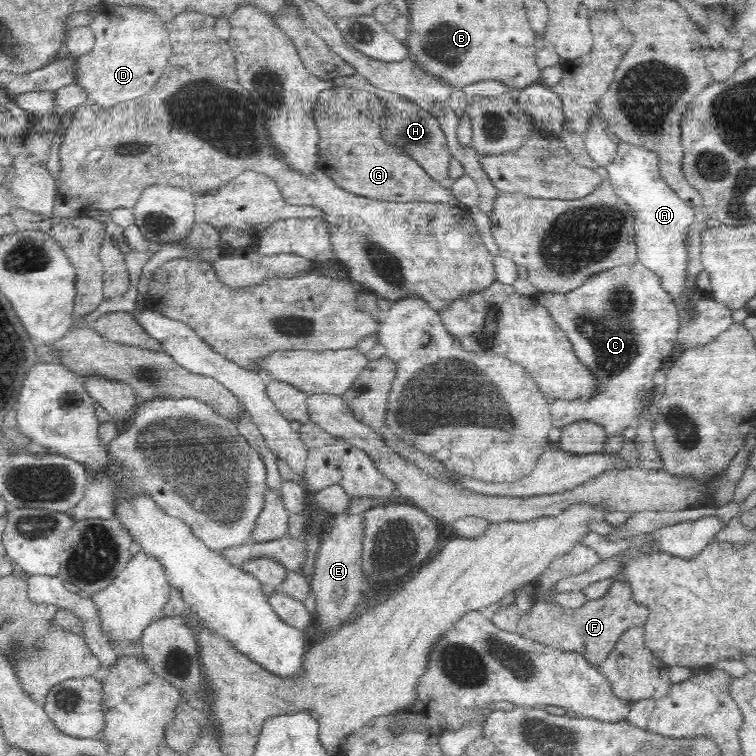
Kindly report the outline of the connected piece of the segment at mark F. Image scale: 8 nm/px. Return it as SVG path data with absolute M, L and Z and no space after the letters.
M614 579L603 597L588 600L580 608L562 607L550 599L534 604L528 612L522 612L516 630L530 640L554 650L579 653L590 664L598 666L610 655L627 628L644 625L647 618L648 607L632 599L632 587Z

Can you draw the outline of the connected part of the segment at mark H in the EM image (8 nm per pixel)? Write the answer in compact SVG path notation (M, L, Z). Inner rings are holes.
M361 74L336 76L333 79L333 83L335 88L351 88L356 91L366 91L375 94L385 105L386 114L384 116L386 118L382 120L384 128L381 128L384 140L390 142L392 146L400 146L402 148L401 151L416 160L434 181L438 182L445 189L451 190L454 181L449 176L449 164L453 156L450 154L444 131L438 124L438 118L413 100L370 84Z

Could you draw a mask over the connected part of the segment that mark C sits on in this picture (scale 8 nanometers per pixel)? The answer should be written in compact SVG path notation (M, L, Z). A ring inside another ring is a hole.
M636 264L634 268L616 266L612 270L604 270L600 274L590 276L580 288L575 288L566 294L537 292L535 297L538 303L548 309L552 319L566 333L578 359L599 379L599 390L590 401L550 401L549 412L553 426L564 428L572 422L589 420L603 426L608 438L622 435L630 426L636 428L638 415L641 414L643 400L648 392L646 388L650 388L654 372L662 369L664 358L671 356L678 335L678 309L672 302L672 296L666 290L662 290L660 278L642 264Z

